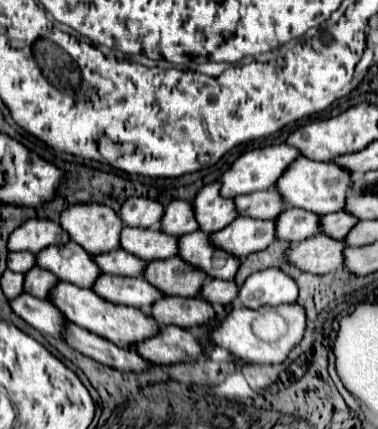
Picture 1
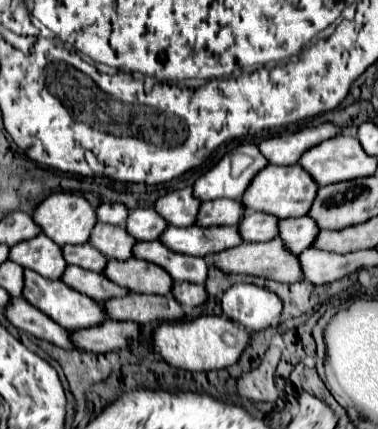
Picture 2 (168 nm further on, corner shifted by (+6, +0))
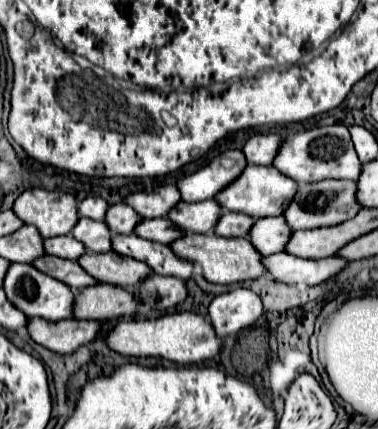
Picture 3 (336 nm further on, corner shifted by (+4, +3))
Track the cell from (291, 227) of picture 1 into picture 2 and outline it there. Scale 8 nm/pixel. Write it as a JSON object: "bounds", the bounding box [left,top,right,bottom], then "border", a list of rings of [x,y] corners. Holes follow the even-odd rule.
{"bounds":[238,213,278,241],"border":[[[246,213],[238,223],[238,233],[244,241],[270,241],[278,235],[278,219],[274,215]]]}

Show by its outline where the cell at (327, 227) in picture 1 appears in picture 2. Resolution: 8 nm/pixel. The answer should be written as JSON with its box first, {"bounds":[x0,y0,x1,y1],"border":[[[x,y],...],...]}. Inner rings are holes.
{"bounds":[278,217,318,251],"border":[[[298,217],[298,219],[280,219],[278,221],[278,237],[282,243],[286,243],[288,251],[298,251],[308,249],[318,235],[318,227],[312,219],[308,217]]]}

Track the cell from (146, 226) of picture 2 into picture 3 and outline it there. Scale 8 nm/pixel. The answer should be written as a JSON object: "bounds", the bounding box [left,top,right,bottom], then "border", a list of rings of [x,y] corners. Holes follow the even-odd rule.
{"bounds":[106,204,142,234],"border":[[[114,204],[108,210],[106,224],[112,228],[114,234],[134,234],[136,224],[142,222],[142,216],[138,216],[136,210],[132,210],[128,204]]]}

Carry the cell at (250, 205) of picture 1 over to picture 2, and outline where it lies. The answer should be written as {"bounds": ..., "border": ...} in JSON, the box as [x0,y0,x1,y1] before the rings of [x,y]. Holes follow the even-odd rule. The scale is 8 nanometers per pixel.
{"bounds":[196,199,244,227],"border":[[[214,199],[200,205],[196,225],[216,227],[216,225],[234,225],[242,219],[244,209],[240,201],[232,199]]]}

